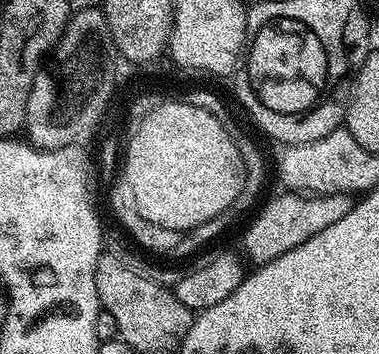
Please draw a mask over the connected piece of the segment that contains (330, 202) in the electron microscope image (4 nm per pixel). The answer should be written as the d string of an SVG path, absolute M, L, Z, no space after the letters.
M283 193L276 199L264 202L262 207L268 216L263 215L263 223L246 224L244 233L244 247L246 258L252 259L255 265L262 265L281 257L281 253L289 253L289 249L297 249L309 237L321 233L321 229L329 229L329 225L341 221L345 213L349 213L353 206L350 194L310 194L310 193Z

